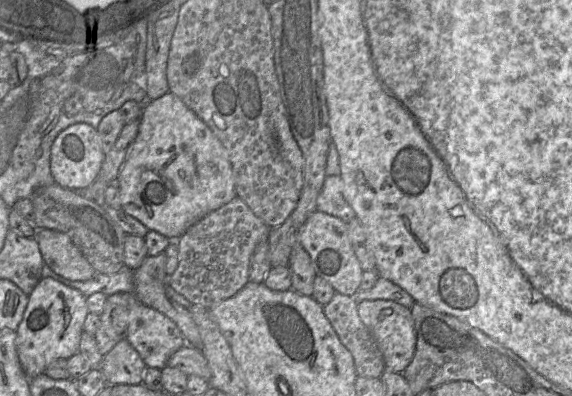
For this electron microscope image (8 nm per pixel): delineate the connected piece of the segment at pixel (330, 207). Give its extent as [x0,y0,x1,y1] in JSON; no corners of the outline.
[317,176,356,223]

